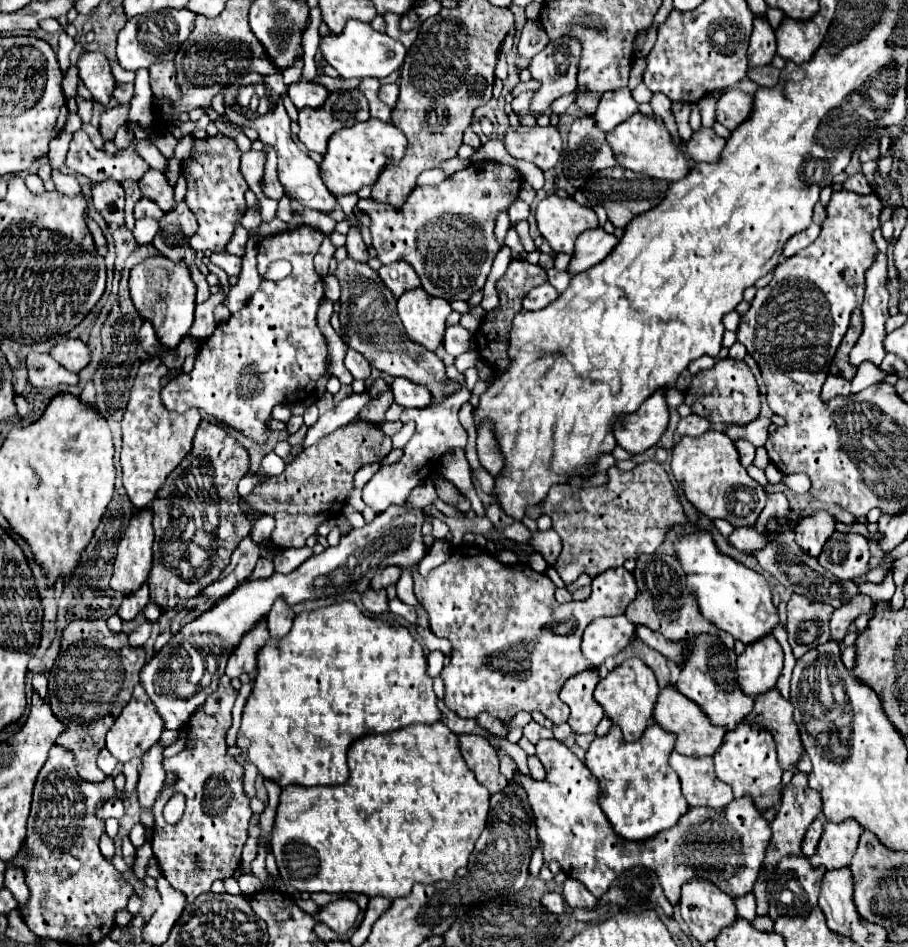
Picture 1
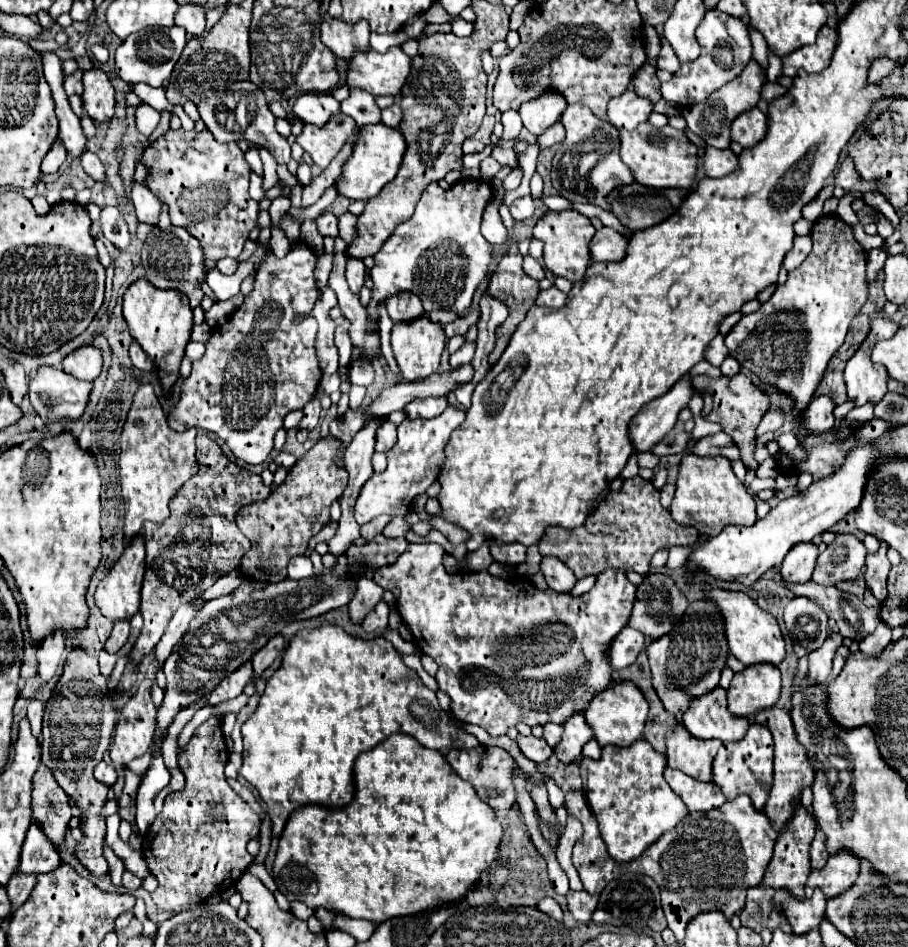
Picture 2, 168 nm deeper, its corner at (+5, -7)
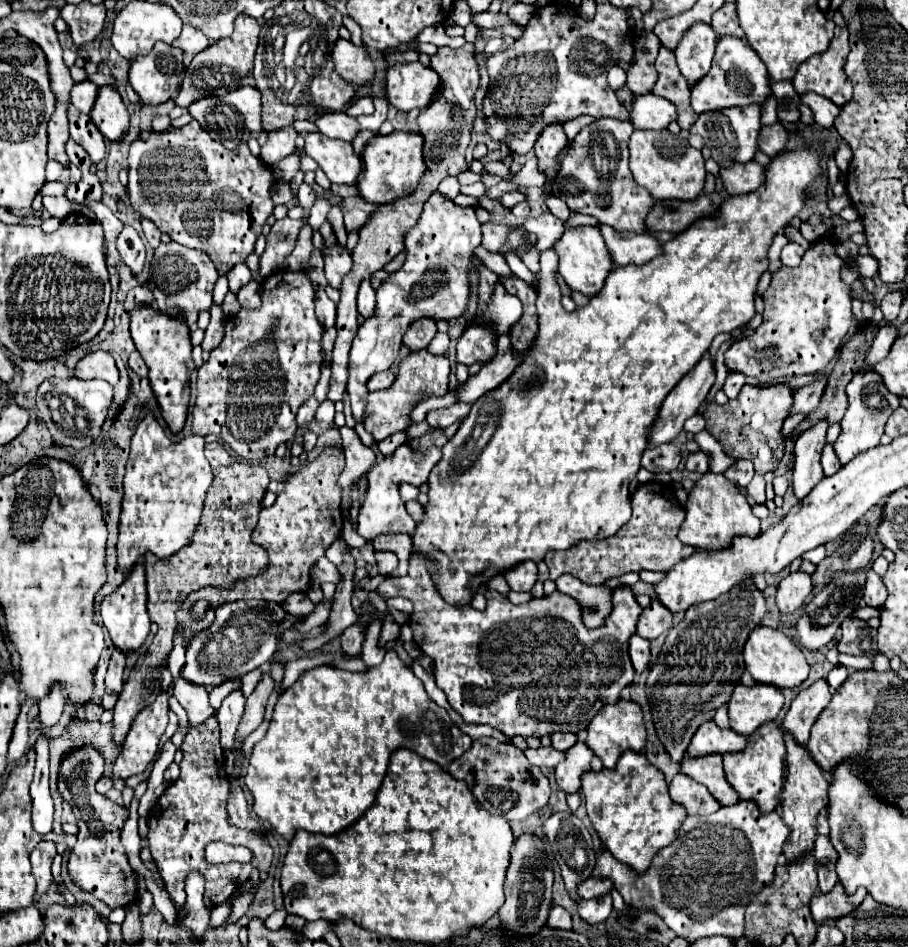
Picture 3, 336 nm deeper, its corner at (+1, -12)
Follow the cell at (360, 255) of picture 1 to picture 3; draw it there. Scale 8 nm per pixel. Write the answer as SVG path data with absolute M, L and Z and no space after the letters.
M362 280L360 284L360 290L358 290L358 312L368 318L374 314L374 304L376 304L376 298L374 298L374 288L370 286L370 280Z

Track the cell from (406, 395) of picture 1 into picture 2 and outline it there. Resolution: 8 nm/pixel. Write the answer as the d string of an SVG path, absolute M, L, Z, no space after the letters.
M430 397L430 399L416 399L416 401L412 401L410 405L406 405L404 411L408 413L410 419L418 419L418 417L432 419L432 417L438 417L446 407L448 407L446 399Z

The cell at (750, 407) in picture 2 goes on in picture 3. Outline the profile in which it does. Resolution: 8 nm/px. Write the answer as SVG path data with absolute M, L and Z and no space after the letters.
M744 384L740 396L728 400L728 404L720 406L710 402L704 418L706 430L722 444L724 452L732 458L746 458L754 464L756 474L766 474L776 470L778 462L784 456L784 440L780 436L782 422L788 418L788 410L792 404L792 390L786 384L776 386L750 386Z

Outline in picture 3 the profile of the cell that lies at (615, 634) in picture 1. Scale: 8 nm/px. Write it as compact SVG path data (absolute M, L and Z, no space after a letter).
M638 634L630 638L630 660L636 674L642 674L642 670L650 662L650 642L646 638L640 638Z

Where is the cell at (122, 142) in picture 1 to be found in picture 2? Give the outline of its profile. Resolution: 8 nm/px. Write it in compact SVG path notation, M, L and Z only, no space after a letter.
M134 183L132 185L130 199L136 207L136 217L138 217L140 223L150 223L150 225L158 223L160 201L156 199L156 195L144 183Z

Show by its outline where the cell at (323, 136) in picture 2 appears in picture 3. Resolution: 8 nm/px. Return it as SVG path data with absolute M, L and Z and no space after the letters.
M314 132L306 136L304 150L320 164L330 182L356 184L356 178L362 170L362 162L360 156L352 150L350 142L332 140L320 132Z

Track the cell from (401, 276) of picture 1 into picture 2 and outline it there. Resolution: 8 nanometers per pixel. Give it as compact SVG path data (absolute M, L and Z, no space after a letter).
M400 293L390 297L386 301L386 309L394 323L410 323L412 319L426 315L422 301L418 299L418 295L412 295L412 293Z

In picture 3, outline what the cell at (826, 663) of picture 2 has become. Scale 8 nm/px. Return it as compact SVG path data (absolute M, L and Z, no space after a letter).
M824 678L816 680L812 686L802 690L792 700L790 710L782 722L782 728L792 732L800 744L806 744L812 724L816 722L818 714L828 706L830 698L832 698L832 694L830 694L828 682Z

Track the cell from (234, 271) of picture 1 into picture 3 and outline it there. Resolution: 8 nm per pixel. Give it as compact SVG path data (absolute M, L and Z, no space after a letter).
M236 264L226 276L228 276L228 282L230 282L230 292L234 292L234 294L252 280L252 272L248 270L246 264Z

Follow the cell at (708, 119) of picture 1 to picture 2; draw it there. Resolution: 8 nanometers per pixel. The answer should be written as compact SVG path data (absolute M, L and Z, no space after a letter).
M752 61L746 71L742 71L742 75L734 81L730 81L728 85L724 85L720 91L714 91L706 101L696 103L694 107L690 107L688 111L684 109L684 119L688 123L688 129L692 133L696 133L698 137L702 137L710 147L716 149L730 149L732 143L732 135L730 135L730 123L740 115L740 111L750 111L750 107L756 107L756 103L760 101L760 91L762 91L762 69L756 61Z

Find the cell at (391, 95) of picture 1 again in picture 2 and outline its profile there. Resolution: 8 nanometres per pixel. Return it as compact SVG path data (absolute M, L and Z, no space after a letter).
M394 103L392 107L388 107L388 109L382 111L382 123L384 123L384 125L396 129L396 127L400 125L400 121L402 121L402 111L400 111L398 103Z

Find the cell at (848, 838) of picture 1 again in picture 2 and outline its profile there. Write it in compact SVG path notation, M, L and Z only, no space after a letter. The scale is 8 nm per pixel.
M840 851L838 855L832 855L824 869L812 871L806 885L806 897L814 893L814 889L822 889L826 897L842 895L842 891L848 891L858 877L858 859L848 853Z

